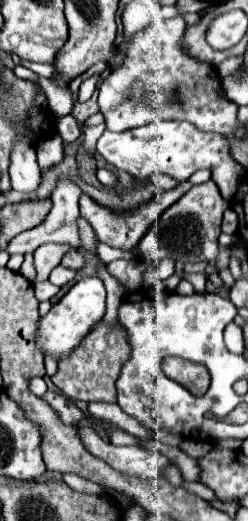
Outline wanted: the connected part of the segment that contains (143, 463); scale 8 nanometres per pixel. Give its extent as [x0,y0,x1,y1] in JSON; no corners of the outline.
[78,426,168,478]

